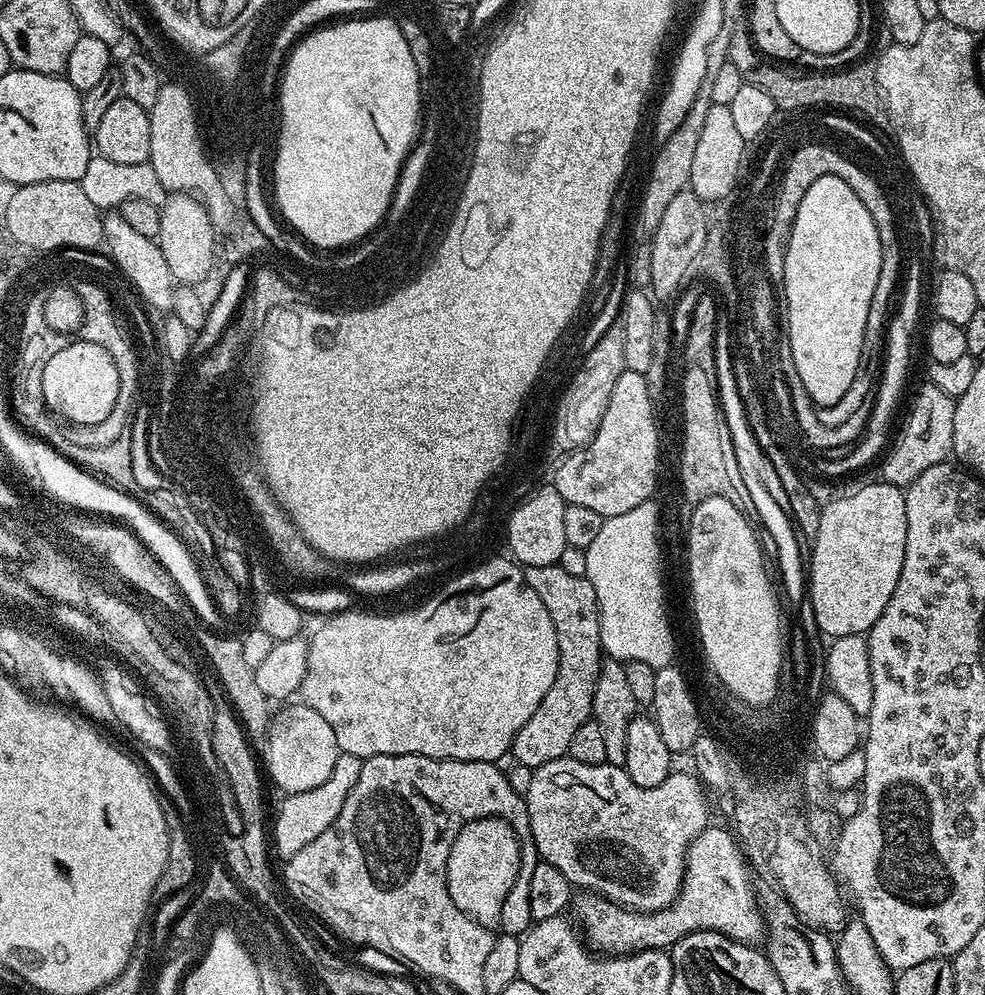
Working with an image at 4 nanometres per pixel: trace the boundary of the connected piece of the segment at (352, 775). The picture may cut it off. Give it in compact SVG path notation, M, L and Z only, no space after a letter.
M340 753L338 762L334 762L334 770L330 773L330 778L322 782L322 786L314 786L314 790L305 792L293 792L280 804L280 809L276 812L276 825L270 828L270 840L276 843L276 852L281 858L287 858L298 854L302 846L310 846L326 826L342 814L342 806L346 803L346 798L350 790L354 790L354 782L358 782L358 774L362 774L364 761L354 754Z

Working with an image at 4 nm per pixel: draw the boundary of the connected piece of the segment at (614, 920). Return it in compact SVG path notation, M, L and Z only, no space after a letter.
M709 826L702 834L698 834L698 838L694 838L694 842L688 847L688 856L684 860L684 881L680 892L676 895L676 901L660 912L633 912L631 908L615 904L613 900L607 900L597 892L581 891L571 901L570 912L574 920L574 915L576 915L576 920L580 923L578 932L585 945L593 953L611 958L627 956L629 952L645 952L648 948L668 950L686 934L709 930L721 932L723 936L728 936L743 944L759 945L765 939L766 925L757 893L754 891L754 876L750 871L749 863L745 860L737 837L731 831L729 832L724 828Z

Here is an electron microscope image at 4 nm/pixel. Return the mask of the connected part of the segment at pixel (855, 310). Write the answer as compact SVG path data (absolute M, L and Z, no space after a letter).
M837 176L818 178L814 182L814 186L810 186L810 190L806 190L806 194L798 206L784 250L784 303L787 305L790 350L793 351L794 369L808 383L809 394L826 394L828 398L832 398L832 396L839 395L843 388L850 389L850 384L854 382L854 374L861 368L860 355L864 345L866 314L870 314L870 302L874 298L874 286L878 286L878 274L881 270L882 242L878 238L874 218L870 218L870 210L866 210L866 206L862 206L858 194L854 194L854 190L850 190L850 186L842 178Z

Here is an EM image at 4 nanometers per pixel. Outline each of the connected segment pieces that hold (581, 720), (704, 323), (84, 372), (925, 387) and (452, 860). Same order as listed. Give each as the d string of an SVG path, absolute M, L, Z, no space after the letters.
M559 564L550 566L530 566L524 568L524 577L542 598L542 606L550 613L550 622L554 622L554 634L558 634L558 674L554 678L554 686L550 686L546 698L534 710L534 715L526 721L526 726L518 730L518 734L512 743L511 759L516 759L522 767L527 770L535 770L546 766L546 762L554 762L558 758L568 755L570 741L574 739L574 733L578 726L582 726L592 719L592 703L594 702L594 686L598 682L598 670L602 663L602 626L600 625L600 611L598 610L598 594L594 594L594 586L589 582L587 576L570 574L562 570Z
M701 295L700 301L694 309L690 321L689 337L686 338L682 351L684 366L682 375L685 377L684 390L687 393L687 452L684 455L684 482L687 484L688 496L701 497L721 496L726 502L734 502L738 510L752 524L756 532L756 539L760 541L760 553L764 559L764 566L769 573L779 573L778 549L773 535L759 520L758 511L754 508L753 499L739 473L738 461L734 456L734 446L730 438L730 430L720 409L720 400L712 400L712 392L720 395L720 385L712 388L712 361L716 359L716 333L718 304L712 296Z
M76 340L70 342L65 349L59 350L54 358L50 358L43 375L42 387L45 391L45 400L53 413L60 416L62 414L76 424L100 424L103 420L107 421L114 410L119 390L119 368L117 362L112 360L111 354L99 344L94 341Z
M927 382L921 384L916 397L912 400L912 409L909 410L908 417L905 418L904 425L900 428L900 433L897 436L895 433L894 443L883 457L883 460L885 459L883 483L892 484L901 490L907 489L908 485L922 474L922 470L930 470L930 466L943 464L953 455L956 400L942 394L938 386Z
M496 817L467 823L455 839L447 858L447 890L463 913L487 928L501 923L505 898L520 869L522 846L512 825Z

